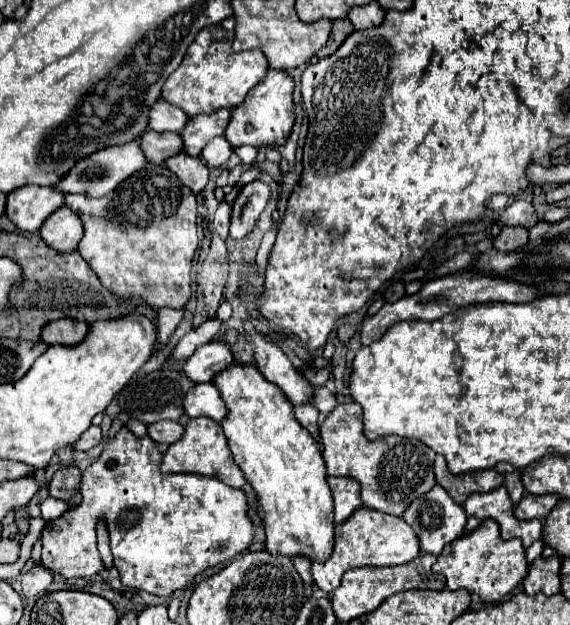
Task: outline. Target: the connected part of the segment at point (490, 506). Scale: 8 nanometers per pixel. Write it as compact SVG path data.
M504 485L488 493L472 493L464 503L464 511L468 515L466 531L474 531L484 519L494 519L500 525L502 537L520 537L524 549L528 549L542 535L542 523L538 519L520 521L514 517L514 505Z

